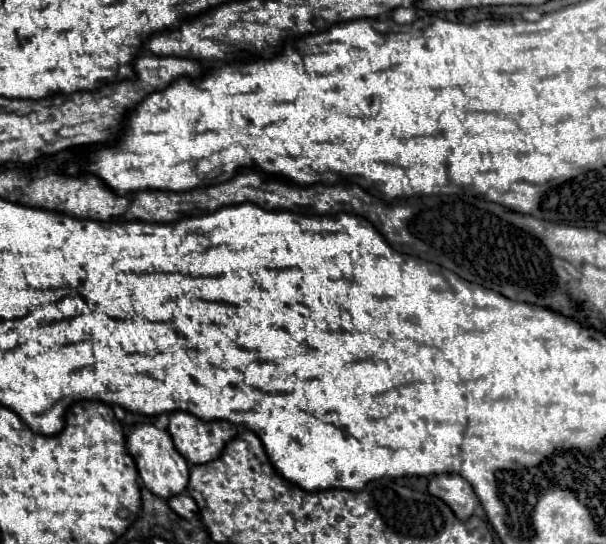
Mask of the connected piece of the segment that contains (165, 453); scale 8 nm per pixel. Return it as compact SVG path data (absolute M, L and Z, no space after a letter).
M136 423L130 427L130 433L126 435L126 449L130 457L136 461L138 475L144 481L146 489L150 489L158 497L172 497L186 489L188 485L188 463L186 459L176 451L170 433L166 429L158 429L152 423Z

